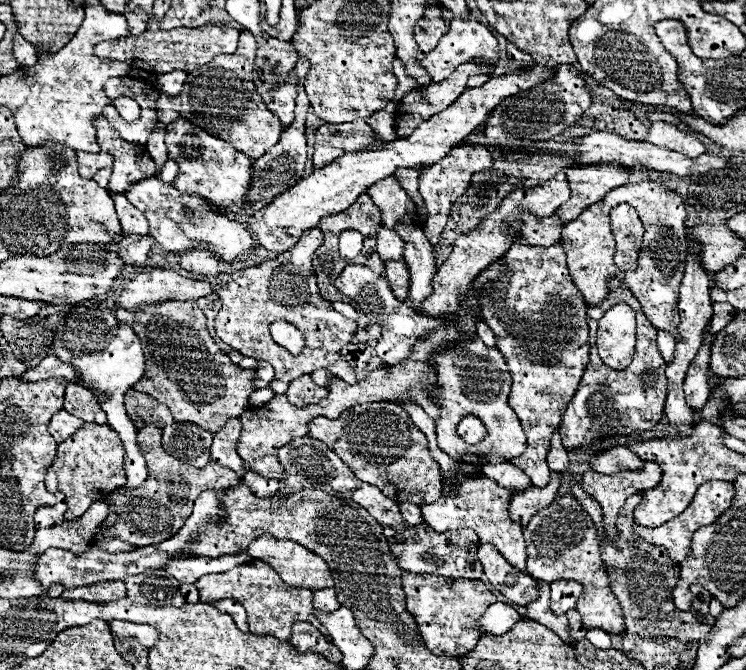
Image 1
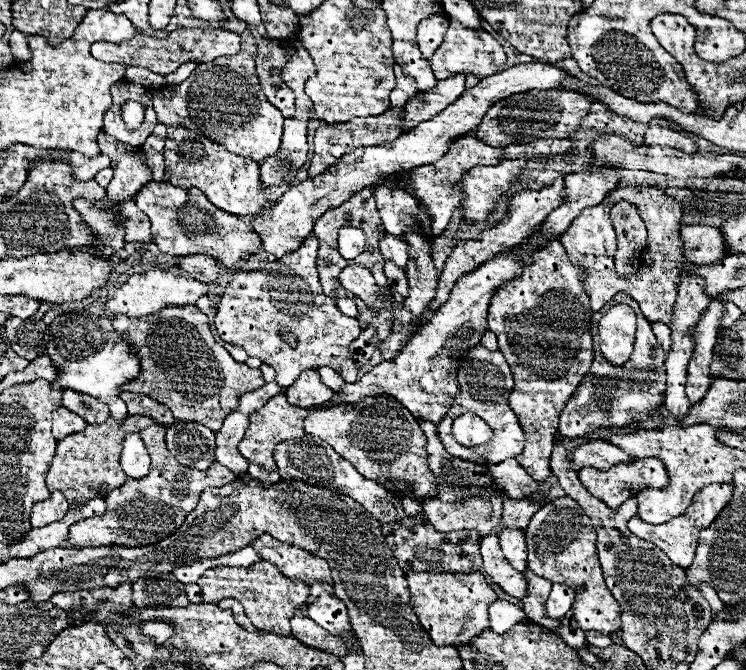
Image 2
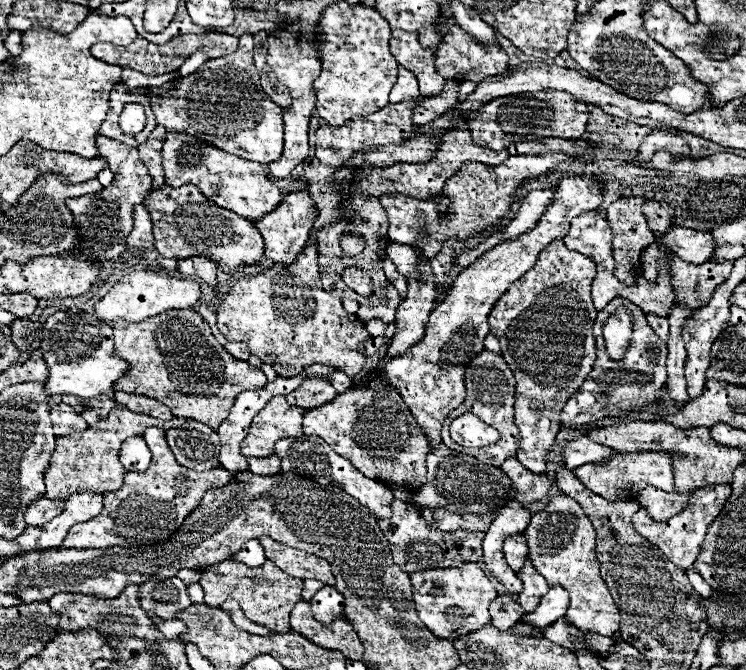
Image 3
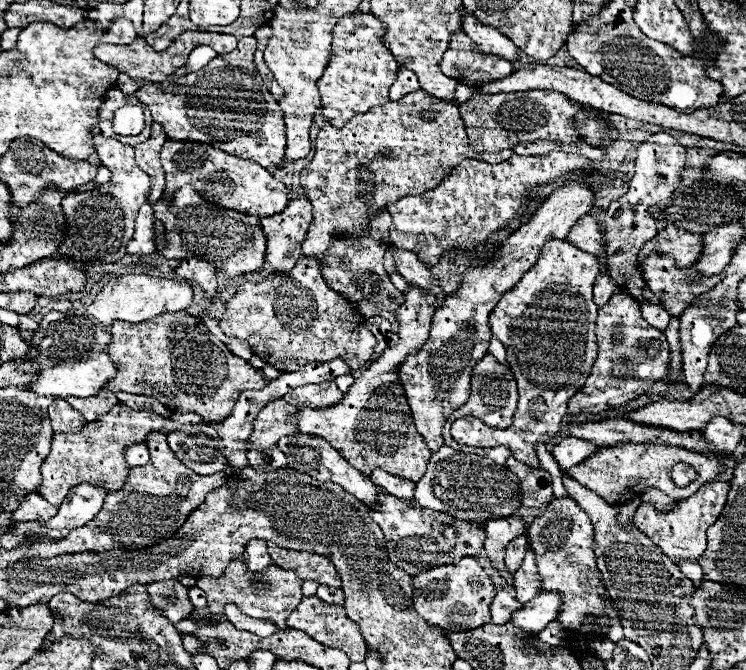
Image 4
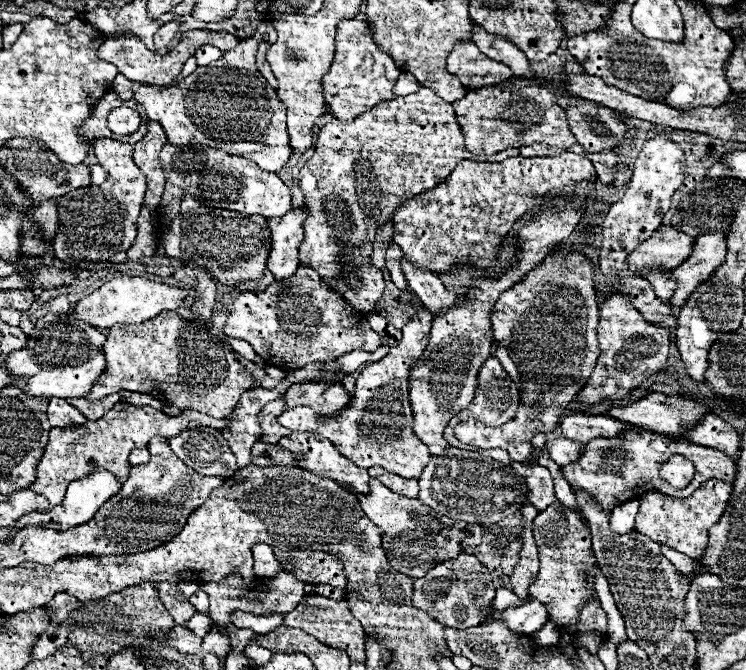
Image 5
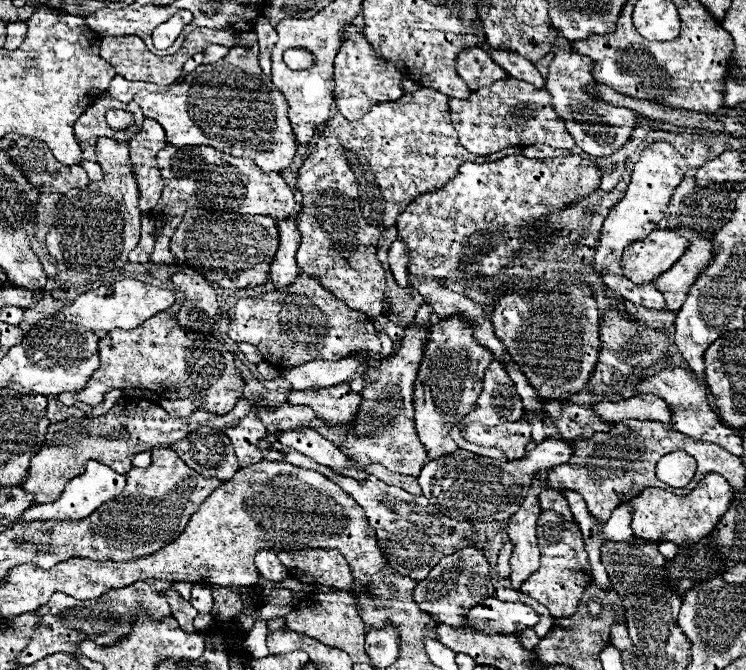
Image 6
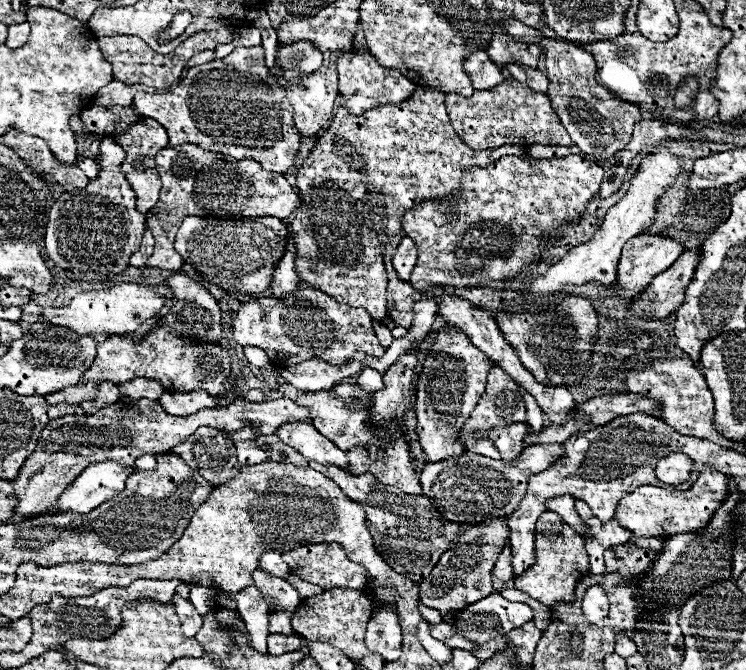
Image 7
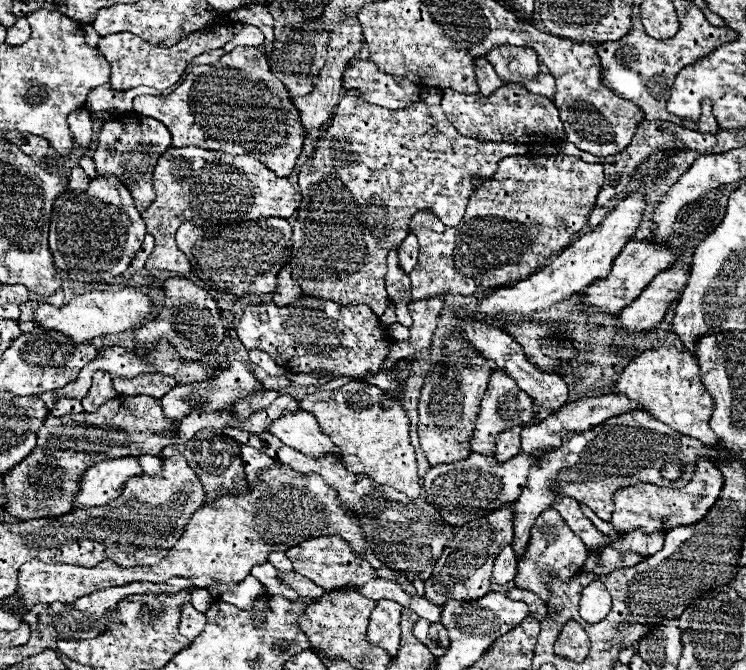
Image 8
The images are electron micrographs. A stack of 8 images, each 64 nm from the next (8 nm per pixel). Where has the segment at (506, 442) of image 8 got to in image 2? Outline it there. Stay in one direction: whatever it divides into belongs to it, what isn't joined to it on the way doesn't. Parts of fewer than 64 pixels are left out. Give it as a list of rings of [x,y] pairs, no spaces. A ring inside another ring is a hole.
[[[558,240],[532,252],[532,264],[528,264],[524,272],[512,278],[510,282],[500,284],[488,304],[488,328],[496,334],[498,348],[506,356],[506,362],[510,364],[514,374],[514,390],[508,398],[510,408],[516,412],[526,436],[524,452],[516,456],[516,462],[540,484],[544,484],[550,476],[548,460],[558,432],[560,412],[578,388],[580,380],[584,378],[584,372],[590,368],[594,358],[590,316],[592,308],[582,286],[582,274],[570,264],[568,254]],[[462,414],[458,420],[454,420],[452,434],[462,446],[468,446],[468,448],[480,446],[492,436],[488,430],[488,424],[484,424],[476,414]]]

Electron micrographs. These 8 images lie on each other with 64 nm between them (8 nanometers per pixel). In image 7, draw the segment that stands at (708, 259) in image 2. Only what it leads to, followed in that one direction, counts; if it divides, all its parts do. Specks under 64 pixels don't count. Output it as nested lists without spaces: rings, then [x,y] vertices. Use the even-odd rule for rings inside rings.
[[[642,234],[632,238],[622,248],[622,256],[618,262],[618,284],[610,290],[614,290],[626,302],[632,300],[634,294],[642,292],[646,284],[650,284],[650,280],[658,276],[658,272],[664,272],[666,268],[670,268],[670,264],[674,264],[674,260],[678,260],[682,252],[684,252],[684,246],[664,234]]]

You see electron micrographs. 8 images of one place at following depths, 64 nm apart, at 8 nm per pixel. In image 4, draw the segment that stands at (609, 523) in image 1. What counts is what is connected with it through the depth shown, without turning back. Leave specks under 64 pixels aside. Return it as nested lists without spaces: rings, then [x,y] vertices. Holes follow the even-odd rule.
[[[624,444],[624,446],[616,446],[616,448],[602,446],[600,452],[590,456],[590,460],[584,460],[582,464],[570,468],[568,476],[578,480],[584,488],[588,488],[588,490],[596,492],[598,496],[606,498],[606,502],[624,504],[624,502],[636,500],[636,496],[640,496],[646,488],[660,488],[664,494],[672,496],[674,500],[684,500],[690,494],[694,494],[704,482],[716,480],[720,468],[722,468],[722,464],[718,460],[708,460],[702,454],[686,452],[684,448],[662,446],[662,444],[656,444],[656,446],[650,446],[650,444]],[[678,462],[694,464],[694,468],[698,470],[698,480],[694,484],[690,484],[686,488],[678,488],[670,480],[670,468]]]

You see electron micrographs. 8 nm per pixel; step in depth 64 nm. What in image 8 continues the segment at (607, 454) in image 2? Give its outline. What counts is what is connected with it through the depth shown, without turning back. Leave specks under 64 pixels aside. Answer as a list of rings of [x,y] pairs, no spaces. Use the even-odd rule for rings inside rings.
[[[536,450],[532,454],[520,452],[508,462],[500,462],[492,456],[478,456],[470,454],[466,460],[450,462],[450,464],[438,464],[432,466],[424,474],[424,490],[426,500],[430,500],[442,514],[442,518],[448,524],[460,526],[470,520],[476,520],[480,516],[486,516],[504,504],[514,504],[522,490],[526,488],[526,476],[532,466],[536,466],[548,450]]]

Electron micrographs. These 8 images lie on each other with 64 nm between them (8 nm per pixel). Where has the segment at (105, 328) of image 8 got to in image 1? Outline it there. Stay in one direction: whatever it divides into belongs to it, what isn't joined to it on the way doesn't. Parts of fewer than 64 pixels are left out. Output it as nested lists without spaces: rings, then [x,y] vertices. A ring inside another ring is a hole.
[[[154,268],[136,274],[136,278],[122,290],[116,304],[136,312],[142,304],[156,304],[162,300],[198,300],[208,294],[212,294],[208,282],[184,278],[174,270]]]

